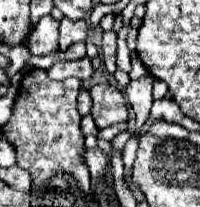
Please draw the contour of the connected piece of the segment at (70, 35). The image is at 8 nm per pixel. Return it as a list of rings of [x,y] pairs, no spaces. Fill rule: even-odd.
[[[66,17],[60,21],[60,51],[66,51],[70,45],[78,41],[86,41],[86,37],[88,37],[86,21],[70,21]]]

